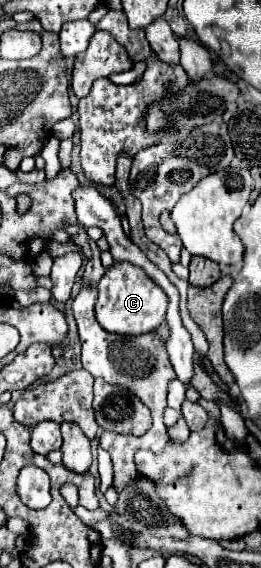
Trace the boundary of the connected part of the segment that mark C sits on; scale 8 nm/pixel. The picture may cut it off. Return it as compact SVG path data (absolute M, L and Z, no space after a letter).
M115 262L107 268L103 278L97 284L99 298L95 306L95 314L99 324L107 332L115 334L145 334L159 328L159 324L165 320L167 310L167 296L163 296L163 288L159 288L143 268L135 268L135 264L127 262Z

